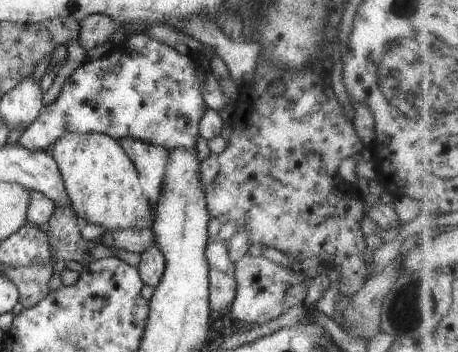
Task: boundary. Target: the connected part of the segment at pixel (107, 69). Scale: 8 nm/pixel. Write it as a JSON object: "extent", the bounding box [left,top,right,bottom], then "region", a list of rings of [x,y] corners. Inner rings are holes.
{"extent":[17,33,207,151],"region":[[[144,33],[129,36],[103,57],[79,65],[64,83],[60,95],[53,103],[42,107],[40,115],[22,133],[17,143],[30,151],[47,151],[61,135],[74,132],[104,134],[117,140],[134,137],[156,147],[160,145],[166,150],[176,147],[195,149],[199,121],[207,108],[200,87],[202,83],[198,77],[195,56],[179,53],[175,48]]]}

